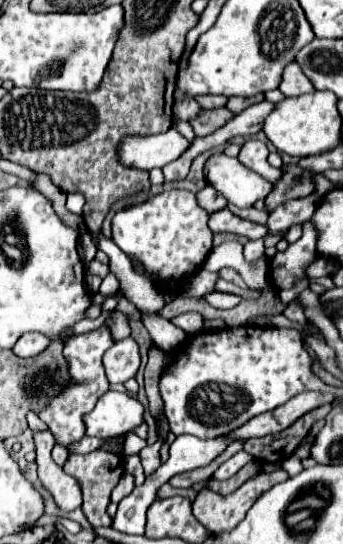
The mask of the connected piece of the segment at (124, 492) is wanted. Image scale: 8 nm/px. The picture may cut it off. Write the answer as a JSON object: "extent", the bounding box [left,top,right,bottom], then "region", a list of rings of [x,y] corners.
{"extent":[111,473,135,503],"region":[[[125,473],[123,475],[123,481],[119,481],[119,485],[113,489],[113,495],[111,495],[111,503],[119,503],[123,497],[127,497],[131,491],[133,491],[135,483],[133,483],[133,475],[131,473]]]}

